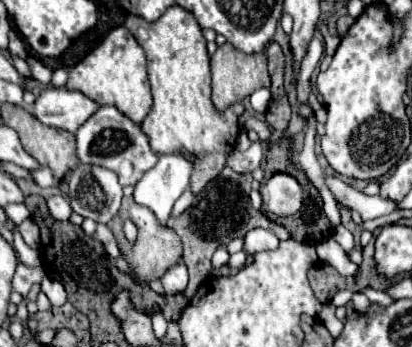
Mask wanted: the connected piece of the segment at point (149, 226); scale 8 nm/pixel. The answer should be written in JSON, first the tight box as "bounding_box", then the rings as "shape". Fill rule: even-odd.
{"bounding_box":[107,197,181,281],"shape":[[[125,197],[123,199],[123,205],[121,205],[121,211],[107,223],[111,227],[111,231],[115,233],[117,241],[119,241],[119,249],[123,251],[123,257],[129,261],[129,265],[133,267],[133,271],[145,279],[145,281],[151,281],[151,279],[159,279],[167,267],[175,265],[181,261],[181,237],[169,229],[169,227],[161,227],[161,223],[157,223],[157,217],[153,215],[153,211],[149,211],[147,207],[141,207],[133,201],[133,197]],[[125,219],[131,219],[135,225],[137,225],[137,241],[131,243],[125,239],[123,235],[123,221]]]}

